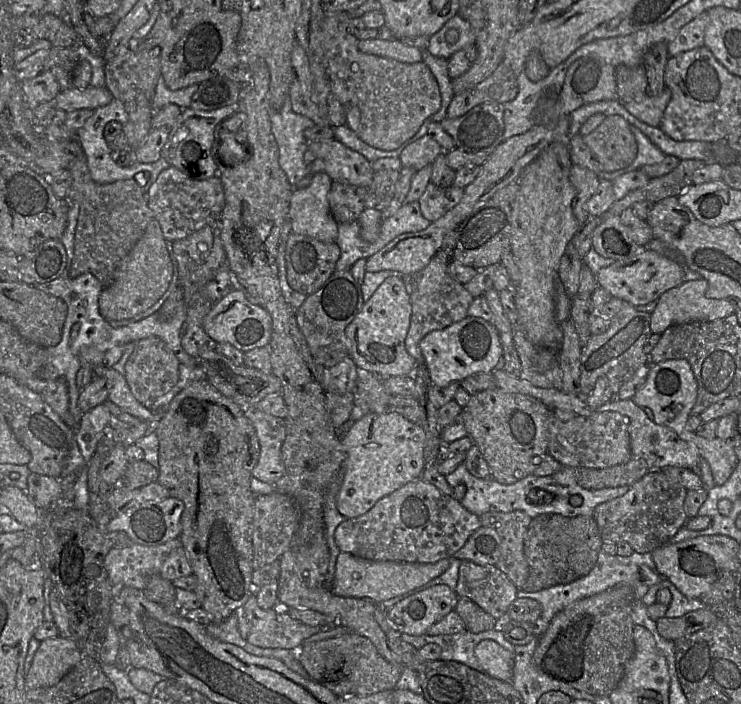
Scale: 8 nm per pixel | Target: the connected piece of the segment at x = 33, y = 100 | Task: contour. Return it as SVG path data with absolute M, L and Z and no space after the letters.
M43 70L36 77L21 81L25 106L34 110L39 104L54 101L61 87L55 76L48 70Z

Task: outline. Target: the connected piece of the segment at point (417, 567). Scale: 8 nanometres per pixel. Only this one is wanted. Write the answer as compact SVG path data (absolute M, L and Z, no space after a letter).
M340 552L330 591L344 598L367 599L381 603L423 586L442 575L450 566L451 558L436 563L407 563L393 561L370 561L349 553Z

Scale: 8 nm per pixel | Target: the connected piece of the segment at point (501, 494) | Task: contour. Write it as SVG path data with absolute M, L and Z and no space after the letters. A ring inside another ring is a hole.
M464 462L446 476L452 488L459 484L466 487L466 494L460 504L469 512L482 516L488 512L523 511L532 519L545 514L559 514L566 517L592 516L595 508L606 501L623 496L630 486L587 490L577 484L577 468L562 466L550 476L529 475L513 484L505 485L491 477L477 478L466 468Z

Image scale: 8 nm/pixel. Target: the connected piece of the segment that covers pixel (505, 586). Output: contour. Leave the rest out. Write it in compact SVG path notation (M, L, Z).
M462 561L455 593L473 601L496 620L507 613L517 598L518 588L495 565Z

